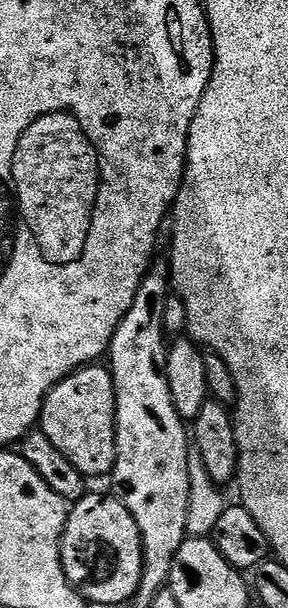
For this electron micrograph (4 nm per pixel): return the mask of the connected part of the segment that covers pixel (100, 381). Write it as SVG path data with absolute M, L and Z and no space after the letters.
M94 363L64 377L45 396L39 428L85 478L108 478L117 458L117 396L112 372L104 364Z

